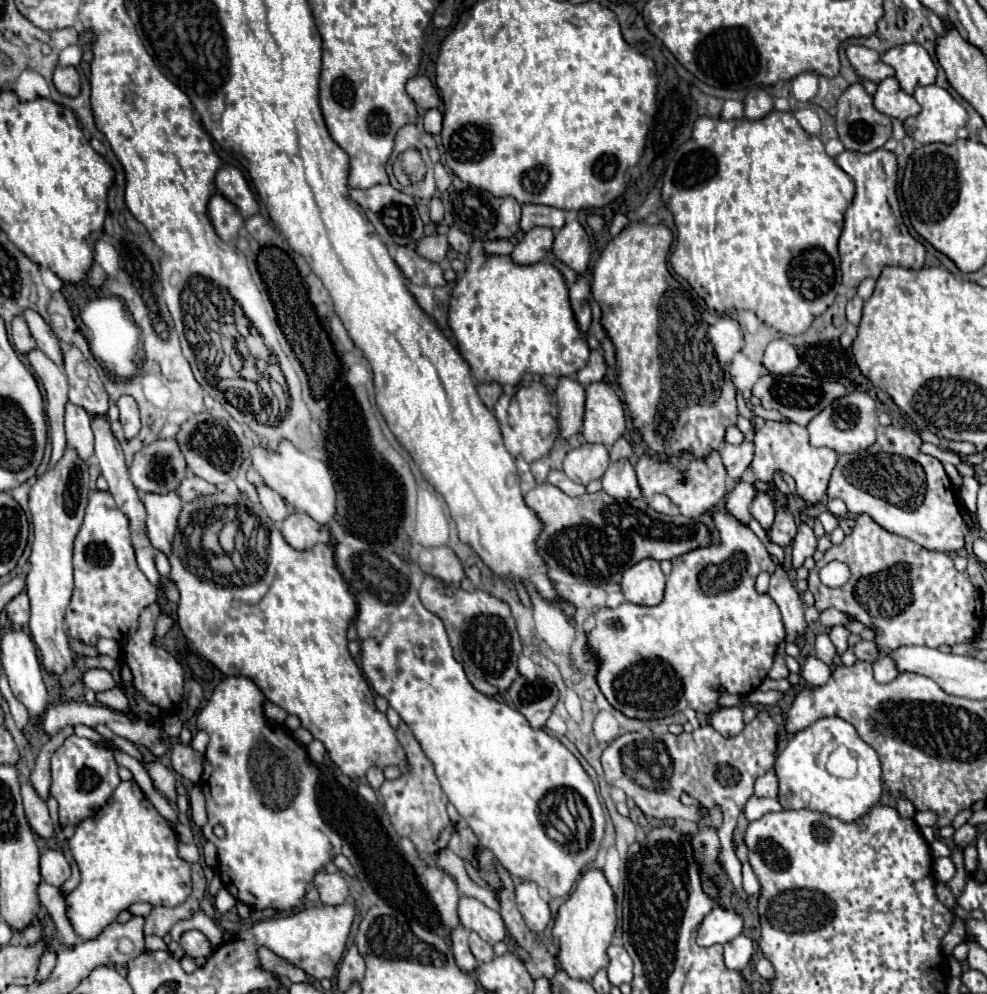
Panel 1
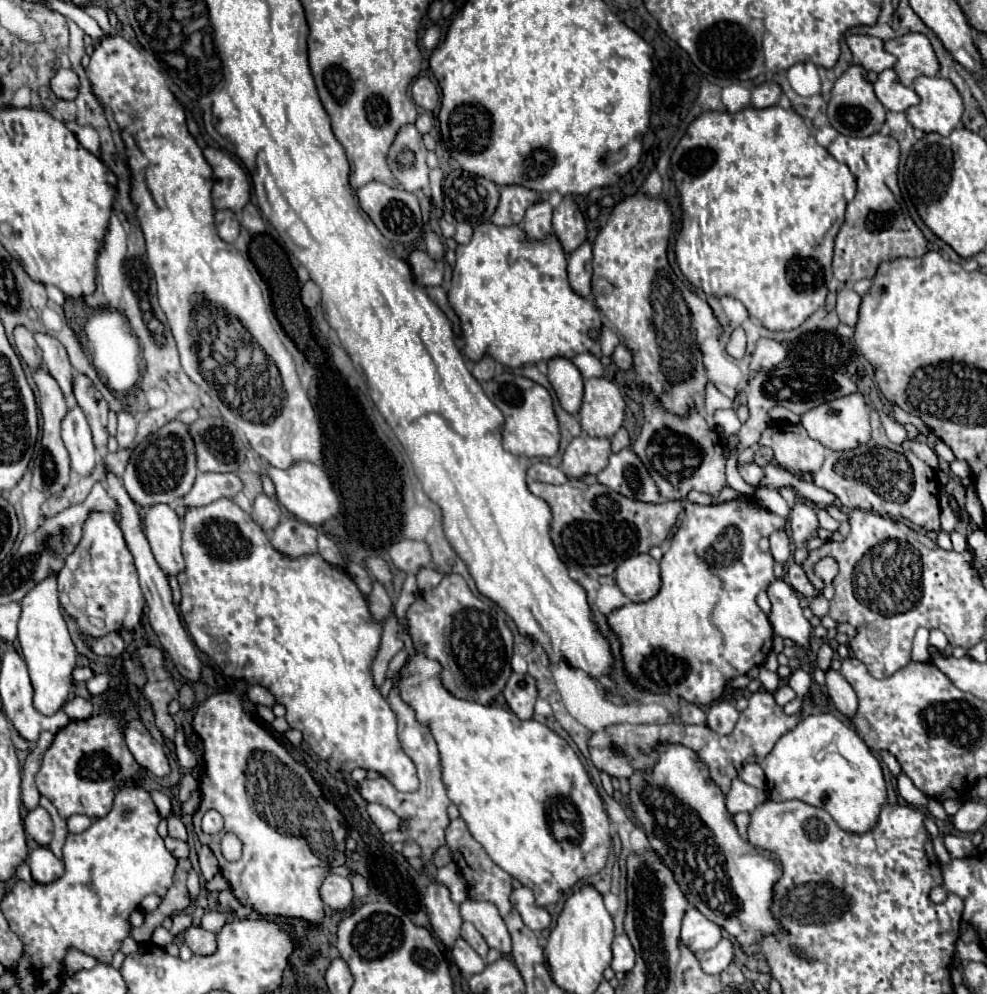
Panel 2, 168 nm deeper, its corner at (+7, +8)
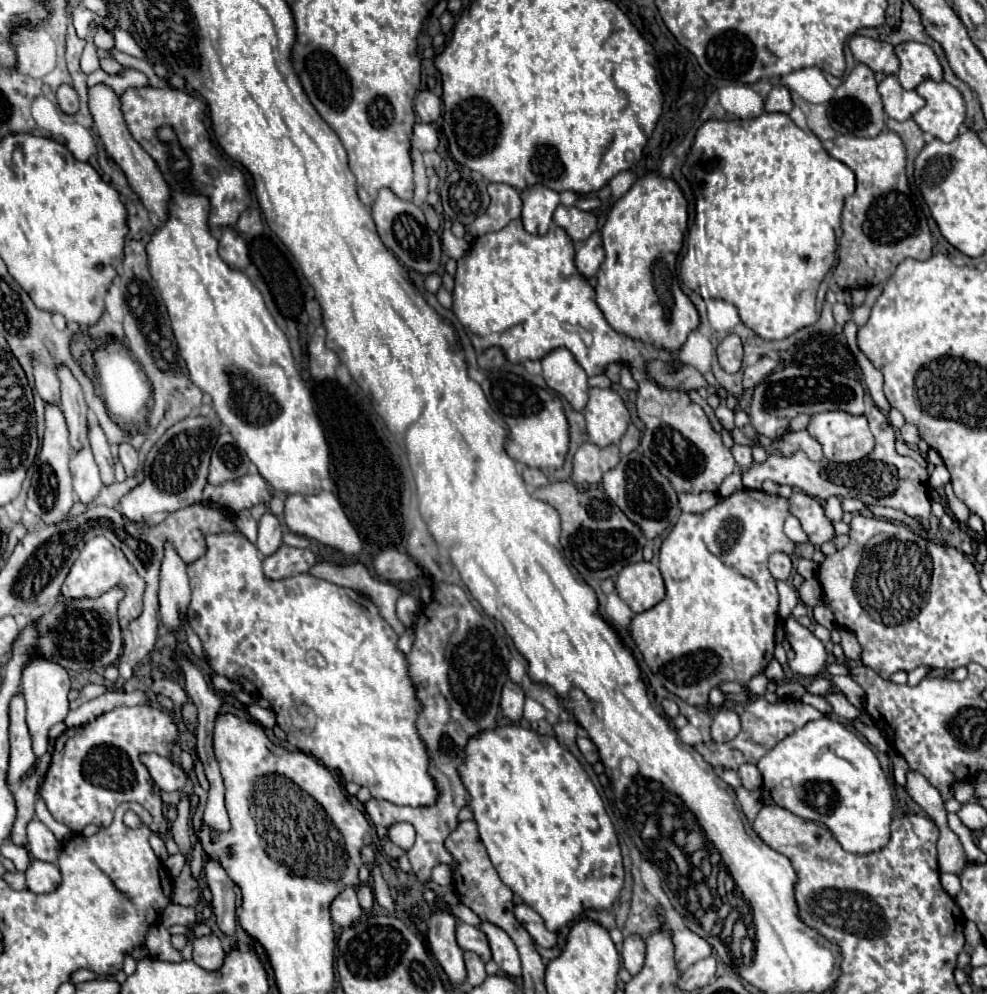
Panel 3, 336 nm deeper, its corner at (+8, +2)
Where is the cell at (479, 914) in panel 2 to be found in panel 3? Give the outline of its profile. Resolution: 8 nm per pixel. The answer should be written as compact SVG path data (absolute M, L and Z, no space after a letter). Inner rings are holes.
M482 923L480 929L488 935L490 941L490 949L494 955L494 961L498 963L498 967L508 975L508 977L520 977L520 957L518 957L518 949L514 945L514 941L508 937L508 933L504 933L500 927L492 925L492 923Z

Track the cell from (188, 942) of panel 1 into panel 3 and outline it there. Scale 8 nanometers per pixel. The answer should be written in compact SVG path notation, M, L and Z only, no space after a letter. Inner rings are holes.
M216 935L194 939L194 963L206 971L216 971L224 965L226 951Z

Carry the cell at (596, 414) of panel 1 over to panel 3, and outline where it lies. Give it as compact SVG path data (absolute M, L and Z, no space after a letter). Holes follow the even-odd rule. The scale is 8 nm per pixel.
M592 387L588 393L584 417L588 437L598 447L618 443L630 423L630 413L620 395L612 389L598 389L598 387Z

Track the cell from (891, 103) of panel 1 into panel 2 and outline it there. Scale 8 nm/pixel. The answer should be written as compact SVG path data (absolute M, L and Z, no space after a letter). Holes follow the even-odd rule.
M885 69L883 73L879 73L877 81L873 83L873 89L877 99L889 111L907 111L909 107L919 103L917 93L911 87L901 85L893 69Z

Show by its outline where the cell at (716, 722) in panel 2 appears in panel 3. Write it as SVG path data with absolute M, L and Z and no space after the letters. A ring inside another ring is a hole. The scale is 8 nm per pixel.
M720 709L712 721L712 739L716 743L732 741L740 733L740 717L732 709Z

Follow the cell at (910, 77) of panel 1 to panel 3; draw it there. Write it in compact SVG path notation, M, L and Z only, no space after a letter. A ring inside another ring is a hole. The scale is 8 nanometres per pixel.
M900 43L896 45L900 59L898 79L904 89L916 89L924 79L942 81L942 65L936 53L924 43Z

